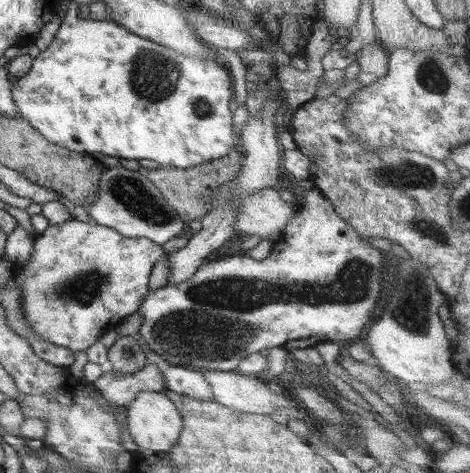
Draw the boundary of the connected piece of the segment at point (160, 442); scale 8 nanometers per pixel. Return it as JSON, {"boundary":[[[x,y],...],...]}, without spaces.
{"boundary":[[[142,391],[126,408],[129,433],[139,449],[146,453],[168,452],[183,429],[181,414],[164,391]]]}

